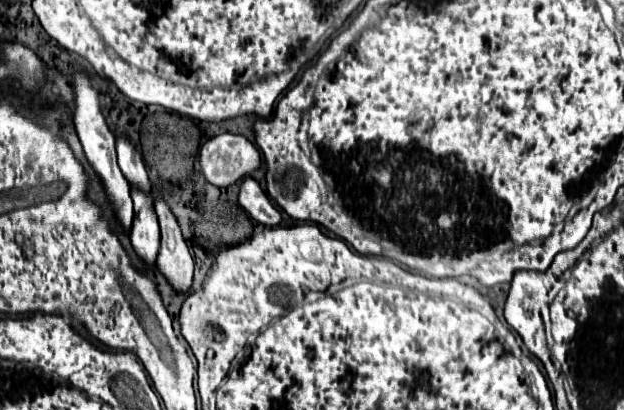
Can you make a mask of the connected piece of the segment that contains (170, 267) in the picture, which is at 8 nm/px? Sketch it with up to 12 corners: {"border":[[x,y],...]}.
{"border":[[163,199],[157,269],[177,293],[193,285],[193,257]]}

